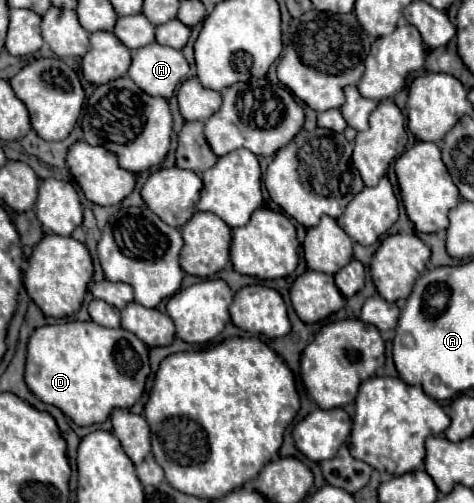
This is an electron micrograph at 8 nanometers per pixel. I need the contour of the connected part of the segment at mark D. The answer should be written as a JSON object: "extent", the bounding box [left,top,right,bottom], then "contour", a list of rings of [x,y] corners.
{"extent":[26,321,150,427],"contour":[[[70,321],[62,325],[46,325],[32,333],[28,341],[26,355],[26,385],[32,393],[48,403],[58,407],[68,419],[72,419],[78,427],[88,427],[94,423],[102,423],[108,419],[112,409],[130,409],[140,395],[144,393],[144,383],[150,373],[148,363],[148,347],[134,337],[134,333],[126,333],[126,329],[106,329],[94,321]]]}

